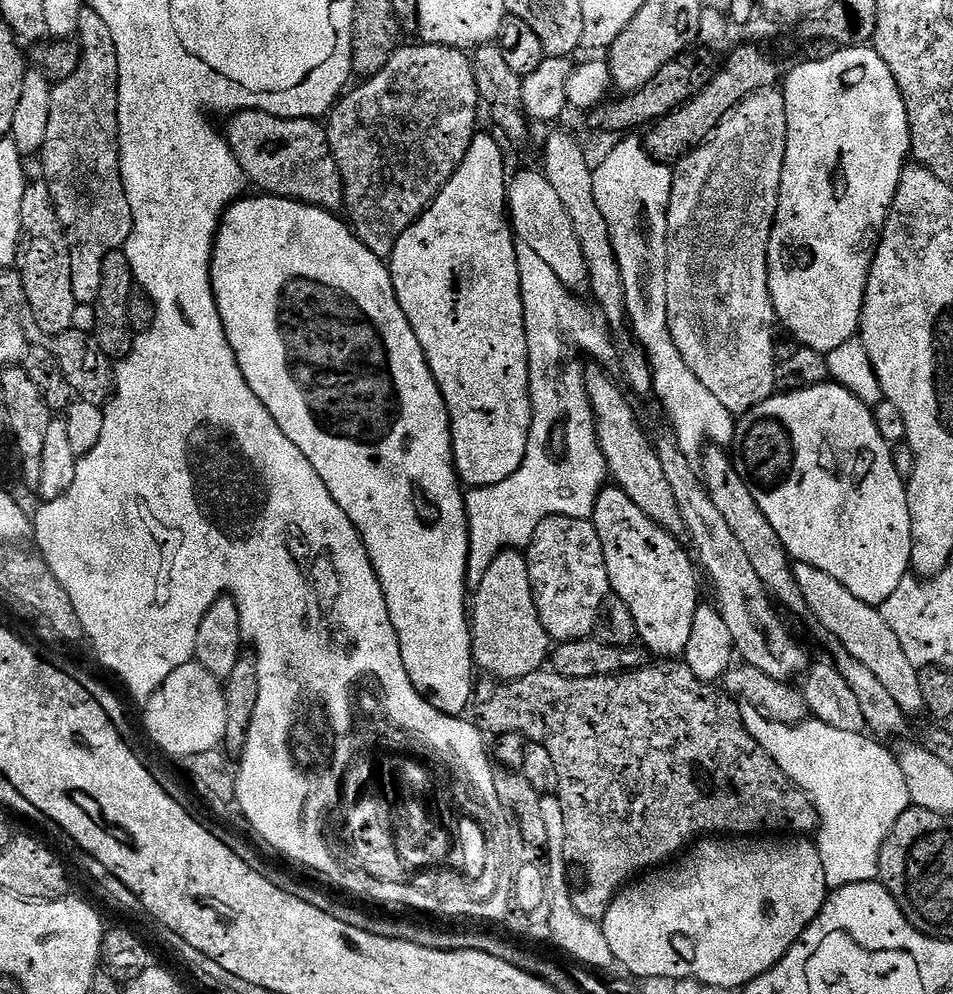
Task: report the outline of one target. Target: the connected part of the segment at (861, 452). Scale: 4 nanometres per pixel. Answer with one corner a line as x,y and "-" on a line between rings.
825,382
816,384
811,388
798,389
796,391
781,391
779,394
774,394
770,398
766,398
761,404
754,406
737,419
736,436
731,442
730,452
733,457
738,458
735,461
736,471
740,473
742,479
748,481
748,489
750,490
750,494
754,494
754,502
758,502
758,510
762,510
762,514
766,514
767,520
770,521
770,526
774,526
774,534
778,534
778,538
782,538
782,546
788,551
793,561
801,564
809,564
810,566
818,566
818,570
826,570
826,574
830,574
830,578
838,578
838,582
842,582
842,586
846,586
846,590
850,590
850,594
854,594
854,598
862,598
862,602
873,606
879,606
886,602
890,598
890,594
893,594
894,590
897,590
898,584
902,582
904,576
909,575
912,566
912,531
910,530
908,490
902,478
898,478
894,458
891,457
891,447
882,438
882,434
878,434
878,426
872,417
872,408
867,404
863,404
854,394
850,394
850,390
846,390
835,382

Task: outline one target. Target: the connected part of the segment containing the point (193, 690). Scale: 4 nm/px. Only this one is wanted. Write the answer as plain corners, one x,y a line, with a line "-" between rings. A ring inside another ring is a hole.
195,662
178,666
143,705
144,728
168,756
183,758
220,748
226,734
226,698
221,677

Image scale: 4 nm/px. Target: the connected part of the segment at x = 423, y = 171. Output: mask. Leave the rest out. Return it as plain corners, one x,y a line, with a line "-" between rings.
405,43
397,48
396,53
390,58
390,62
386,62
386,66
382,66
382,70
378,70
378,74
367,77
363,82
360,82
356,89
353,87
351,90
345,91
336,101
326,120
330,150
338,162
338,170
342,174
342,182
344,183
343,207
348,208
349,217
347,216
347,219
350,221
350,227
355,232
356,237
366,246
366,250
370,250
381,258
391,257
398,238
402,238
405,230
430,207
432,199
438,195
442,186
446,186
446,182
458,170
462,158
466,158
466,154
470,150
470,142
477,134
476,111
481,111
482,108
482,101
478,94
478,86
472,69
472,57
465,49
451,48
446,44
415,43

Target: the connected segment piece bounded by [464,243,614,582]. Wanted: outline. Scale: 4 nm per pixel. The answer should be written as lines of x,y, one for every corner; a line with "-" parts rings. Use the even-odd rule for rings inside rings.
517,243
516,253
518,254
518,278
522,286
522,314
524,315
524,325
526,326
526,350
528,351
528,389
532,395
532,425
530,426
530,438
526,446
526,458
522,458
522,466
518,470
514,470
514,474
510,474
510,478
506,478
506,482
498,482
494,486
486,486
485,488
473,488
465,495
464,508
468,511
468,579
472,582
478,582
482,578
482,574
486,574
486,570
490,570
490,562
494,562
494,558
498,558
498,554
505,550
524,550
534,538
534,530
546,518
551,516
565,516
566,518
582,518
583,520
591,517
594,506
598,502
598,494
606,487
606,481
609,479
608,459
602,454
600,443
596,437
596,419
592,416
592,406
588,403
588,397
584,395
584,381
572,368
563,368
563,364
568,360
568,348
577,348
580,352
585,352
588,356
593,356
593,361
604,362
600,360
613,359
614,356
614,336
608,327
607,320
604,319
603,312
599,307
593,306
591,303
579,304
575,300
573,293
564,287
562,282
558,282
558,278
554,274
554,270
550,270
550,266
546,262
542,262
542,257
530,250
530,246
-
562,426
568,427
568,460
560,460
554,455
554,441
556,435
562,430

